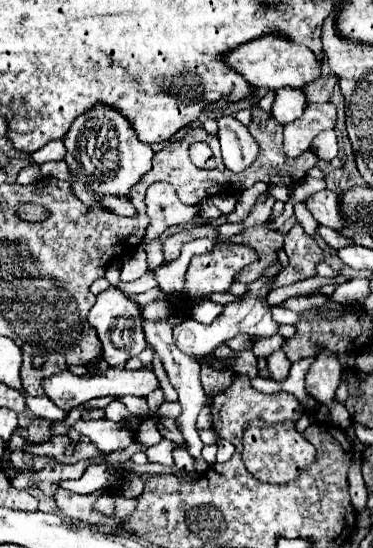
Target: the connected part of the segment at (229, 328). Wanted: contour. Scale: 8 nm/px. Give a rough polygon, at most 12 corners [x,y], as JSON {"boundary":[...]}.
{"boundary":[[279,266],[249,284],[211,324],[193,318],[173,330],[175,346],[209,356],[237,334],[273,336],[279,326],[265,296]]}

